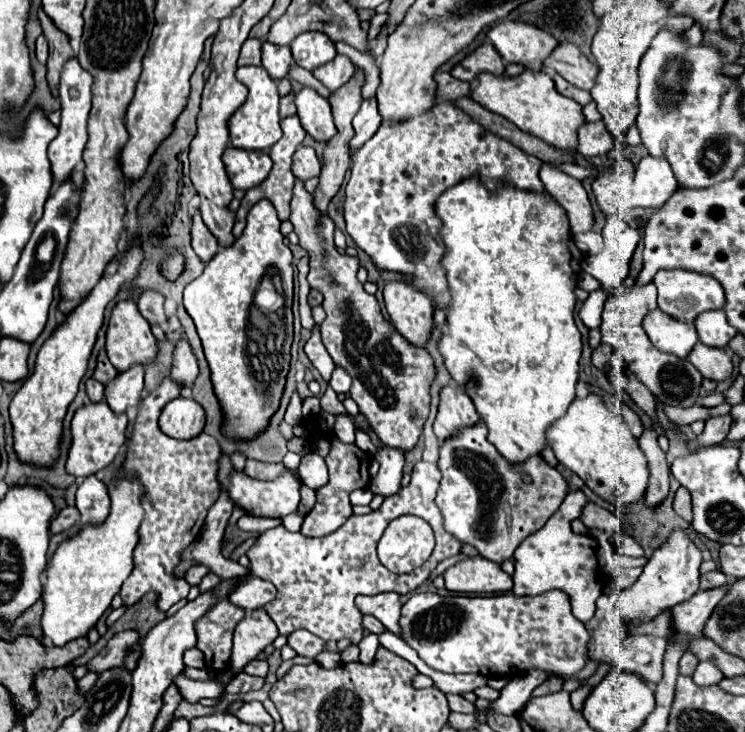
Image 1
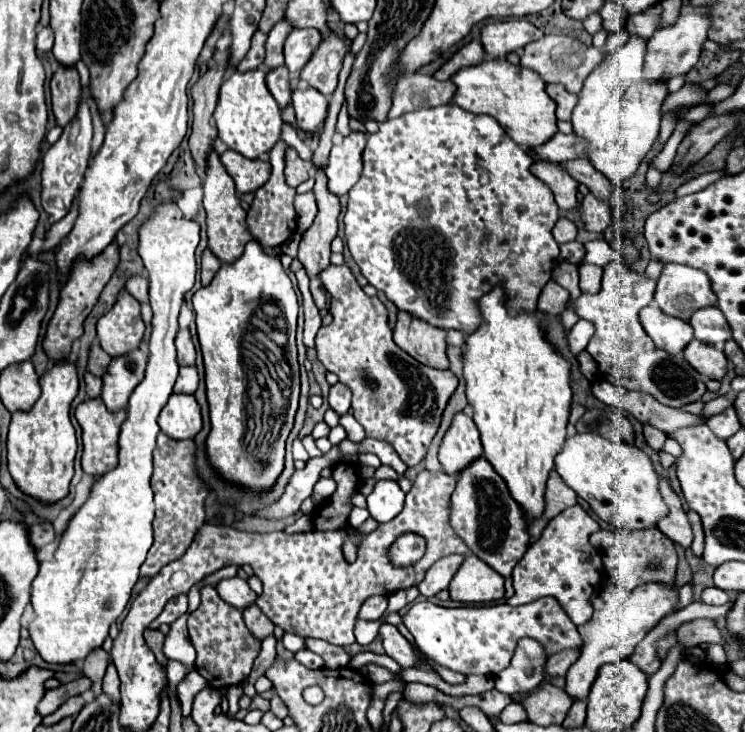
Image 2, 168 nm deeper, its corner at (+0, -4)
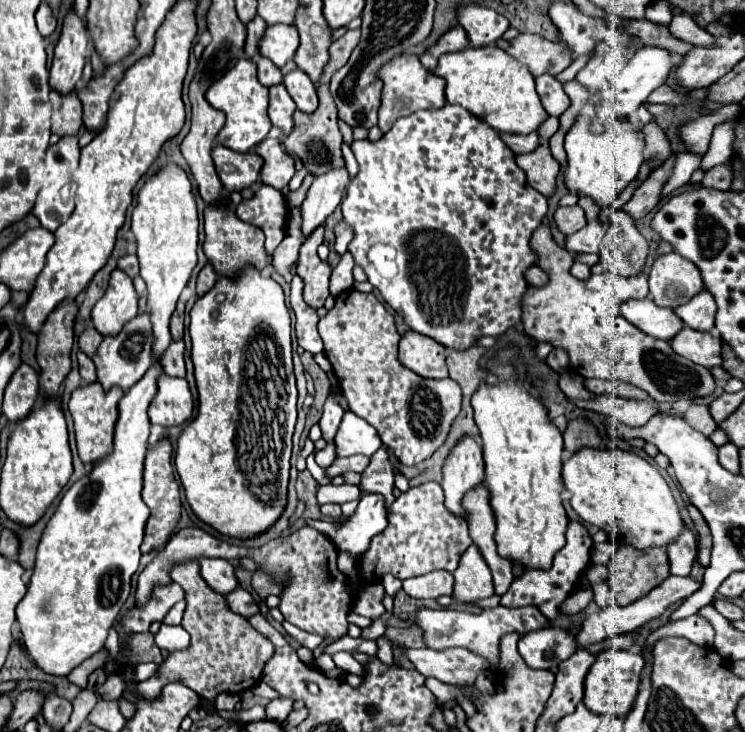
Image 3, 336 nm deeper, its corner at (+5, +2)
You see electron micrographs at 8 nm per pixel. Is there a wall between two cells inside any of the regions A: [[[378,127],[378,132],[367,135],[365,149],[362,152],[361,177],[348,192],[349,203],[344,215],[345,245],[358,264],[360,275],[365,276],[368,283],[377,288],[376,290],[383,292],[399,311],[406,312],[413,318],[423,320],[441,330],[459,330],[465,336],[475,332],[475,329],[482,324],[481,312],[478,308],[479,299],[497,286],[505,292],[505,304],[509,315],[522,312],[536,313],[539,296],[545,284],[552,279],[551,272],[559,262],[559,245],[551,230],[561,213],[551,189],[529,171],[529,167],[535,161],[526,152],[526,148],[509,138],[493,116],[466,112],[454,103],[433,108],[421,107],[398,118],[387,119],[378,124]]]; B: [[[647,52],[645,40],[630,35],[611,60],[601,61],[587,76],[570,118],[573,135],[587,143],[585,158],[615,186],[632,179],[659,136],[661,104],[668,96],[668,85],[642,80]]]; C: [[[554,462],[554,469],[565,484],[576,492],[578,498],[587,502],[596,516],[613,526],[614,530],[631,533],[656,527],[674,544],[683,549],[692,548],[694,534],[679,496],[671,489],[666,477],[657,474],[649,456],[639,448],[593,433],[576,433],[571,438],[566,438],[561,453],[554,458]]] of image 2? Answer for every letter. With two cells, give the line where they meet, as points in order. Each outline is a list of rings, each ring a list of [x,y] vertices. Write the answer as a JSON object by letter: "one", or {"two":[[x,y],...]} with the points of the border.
{"A":"one","B":"one","C":{"two":[[661,476],[658,480],[659,491],[667,506],[668,514],[656,526]]}}

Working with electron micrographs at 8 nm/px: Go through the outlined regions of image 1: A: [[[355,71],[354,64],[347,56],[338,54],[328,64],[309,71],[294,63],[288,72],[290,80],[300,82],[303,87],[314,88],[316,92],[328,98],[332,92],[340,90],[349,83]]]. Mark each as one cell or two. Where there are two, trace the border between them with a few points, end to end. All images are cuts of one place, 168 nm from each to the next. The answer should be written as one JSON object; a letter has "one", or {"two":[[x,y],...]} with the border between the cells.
{"A":{"two":[[312,71],[311,73],[331,92]]}}

